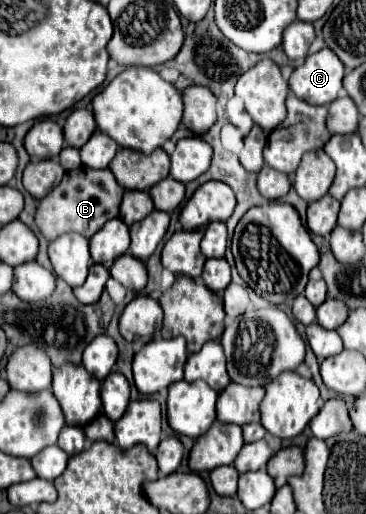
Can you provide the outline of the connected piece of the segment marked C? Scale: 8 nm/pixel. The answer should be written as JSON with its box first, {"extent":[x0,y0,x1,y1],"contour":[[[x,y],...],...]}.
{"extent":[290,47,344,105],"contour":[[[324,47],[322,51],[308,55],[290,77],[290,89],[298,99],[312,105],[328,105],[338,97],[342,89],[344,65],[336,55]]]}

